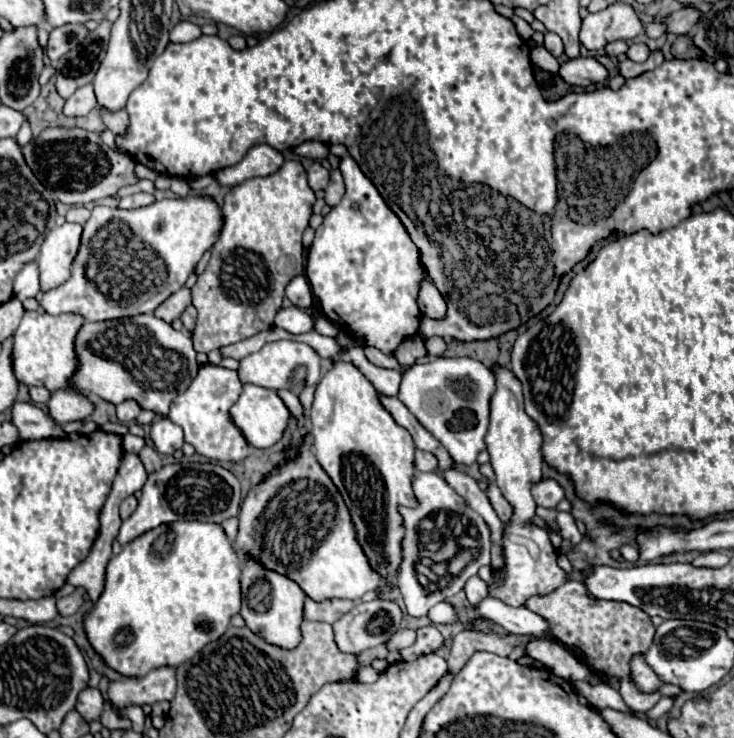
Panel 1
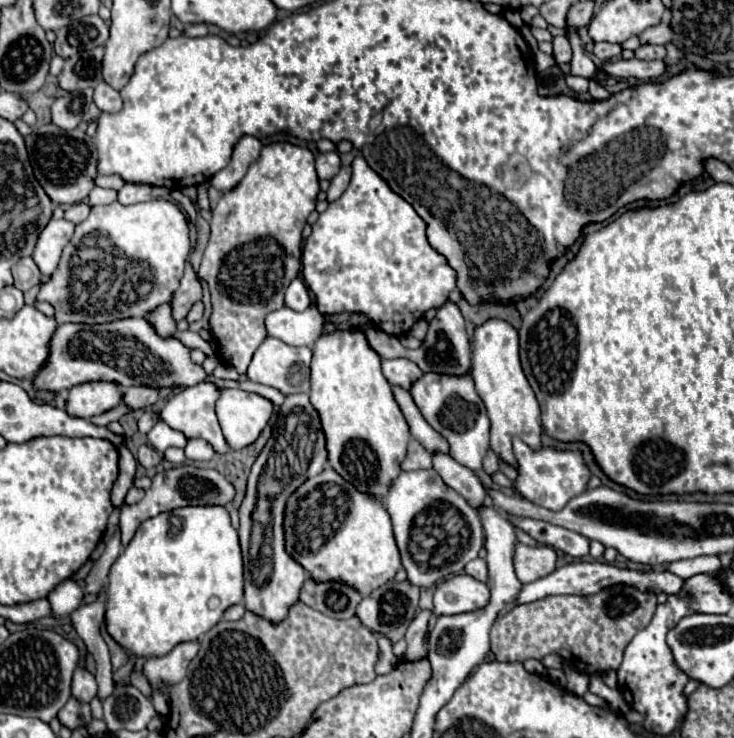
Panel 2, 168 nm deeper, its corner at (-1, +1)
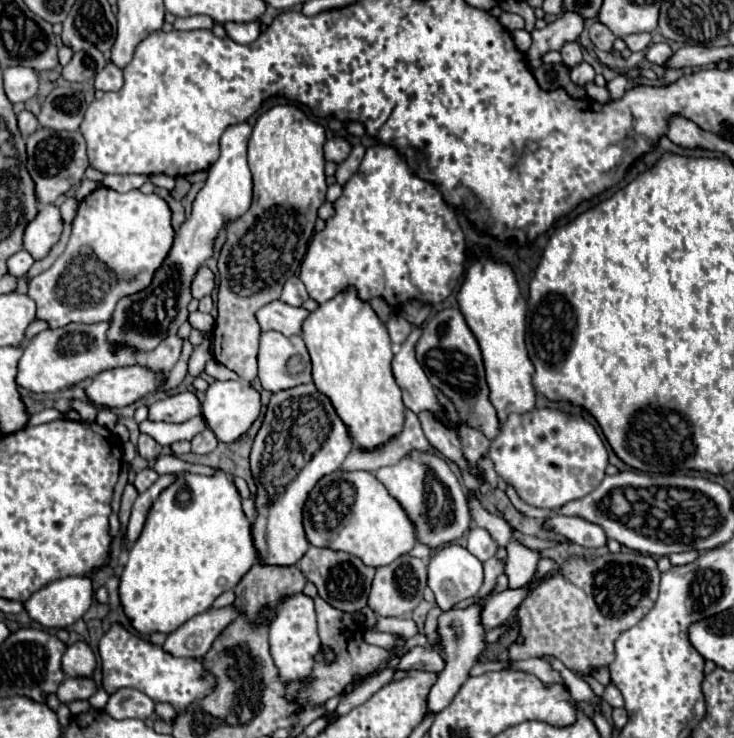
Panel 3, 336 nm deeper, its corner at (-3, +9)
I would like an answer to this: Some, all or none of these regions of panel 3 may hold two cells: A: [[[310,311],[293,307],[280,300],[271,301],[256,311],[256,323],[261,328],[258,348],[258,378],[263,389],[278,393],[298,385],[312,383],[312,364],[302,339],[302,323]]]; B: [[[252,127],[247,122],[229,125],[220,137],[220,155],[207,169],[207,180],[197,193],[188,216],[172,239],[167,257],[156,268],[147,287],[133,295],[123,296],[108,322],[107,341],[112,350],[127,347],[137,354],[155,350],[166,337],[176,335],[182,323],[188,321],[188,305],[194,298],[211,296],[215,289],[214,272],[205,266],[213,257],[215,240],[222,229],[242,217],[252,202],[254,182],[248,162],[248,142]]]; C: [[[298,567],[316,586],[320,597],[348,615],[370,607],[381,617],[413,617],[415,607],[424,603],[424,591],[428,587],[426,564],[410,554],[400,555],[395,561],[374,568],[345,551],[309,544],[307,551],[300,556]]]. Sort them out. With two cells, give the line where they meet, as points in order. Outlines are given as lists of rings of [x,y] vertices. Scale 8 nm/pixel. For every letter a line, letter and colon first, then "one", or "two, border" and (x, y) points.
A: two, border (262, 332), (277, 330), (286, 335), (296, 334), (301, 336)
B: two, border (204, 266), (194, 275), (191, 283), (191, 294), (194, 297)
C: two, border (376, 568), (367, 597), (368, 606)

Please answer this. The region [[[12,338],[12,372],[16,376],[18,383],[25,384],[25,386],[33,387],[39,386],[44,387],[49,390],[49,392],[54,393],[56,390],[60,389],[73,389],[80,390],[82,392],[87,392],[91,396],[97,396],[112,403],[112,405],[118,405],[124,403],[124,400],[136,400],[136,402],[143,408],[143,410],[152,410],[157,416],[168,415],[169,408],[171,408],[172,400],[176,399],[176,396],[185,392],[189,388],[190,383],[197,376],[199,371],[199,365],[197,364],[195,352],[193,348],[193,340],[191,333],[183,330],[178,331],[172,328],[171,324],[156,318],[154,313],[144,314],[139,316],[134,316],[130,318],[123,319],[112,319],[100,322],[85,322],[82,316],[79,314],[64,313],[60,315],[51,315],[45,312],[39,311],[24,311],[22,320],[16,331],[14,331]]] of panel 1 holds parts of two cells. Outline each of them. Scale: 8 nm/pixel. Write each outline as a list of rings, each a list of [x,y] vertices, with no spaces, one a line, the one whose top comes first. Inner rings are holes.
[[[24,311],[20,325],[11,336],[12,372],[18,383],[28,387],[43,386],[51,393],[60,389],[70,389],[72,376],[79,367],[75,338],[82,323],[85,321],[79,314],[51,315],[39,311]]]
[[[154,313],[82,323],[75,338],[75,352],[79,367],[71,379],[73,389],[100,397],[112,405],[124,403],[124,400],[136,400],[143,410],[152,410],[157,416],[168,415],[172,400],[189,388],[199,371],[191,333],[174,330],[171,324],[156,318]]]

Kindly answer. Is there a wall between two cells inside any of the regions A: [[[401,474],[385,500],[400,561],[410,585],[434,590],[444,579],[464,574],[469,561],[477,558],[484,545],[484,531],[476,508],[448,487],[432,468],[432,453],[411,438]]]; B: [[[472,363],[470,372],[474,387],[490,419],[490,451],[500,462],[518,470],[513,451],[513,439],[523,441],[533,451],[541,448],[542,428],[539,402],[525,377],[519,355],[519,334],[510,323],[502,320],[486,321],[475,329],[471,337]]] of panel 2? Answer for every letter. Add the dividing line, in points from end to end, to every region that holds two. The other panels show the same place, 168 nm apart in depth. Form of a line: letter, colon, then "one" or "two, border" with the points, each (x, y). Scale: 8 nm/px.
A: two, border (431, 468), (416, 469), (402, 471)
B: one

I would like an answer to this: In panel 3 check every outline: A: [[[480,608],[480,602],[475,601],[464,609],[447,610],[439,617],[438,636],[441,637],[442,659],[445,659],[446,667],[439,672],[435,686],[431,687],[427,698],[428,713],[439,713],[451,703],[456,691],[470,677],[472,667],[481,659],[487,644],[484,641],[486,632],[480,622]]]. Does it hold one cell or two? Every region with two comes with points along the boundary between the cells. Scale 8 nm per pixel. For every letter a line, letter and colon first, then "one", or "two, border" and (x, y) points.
A: one

